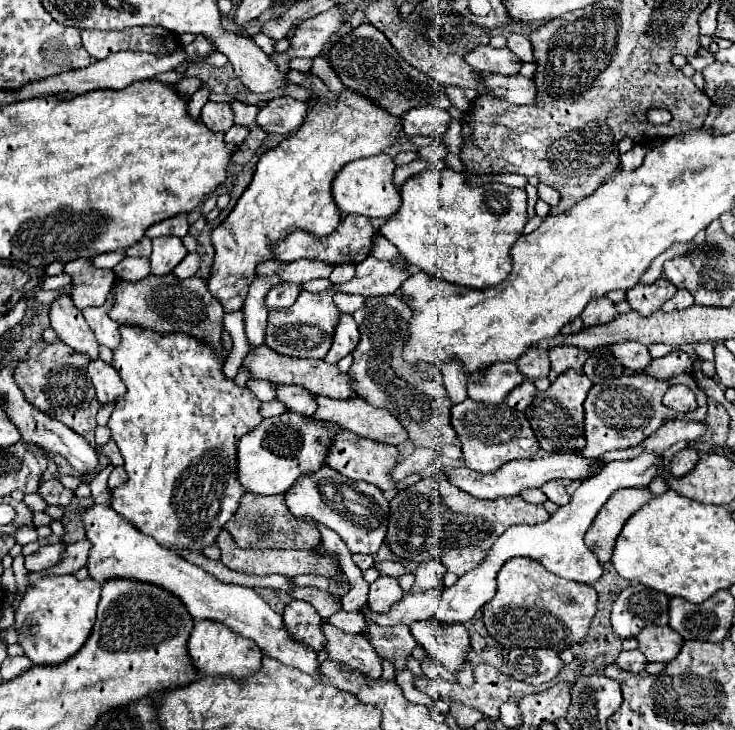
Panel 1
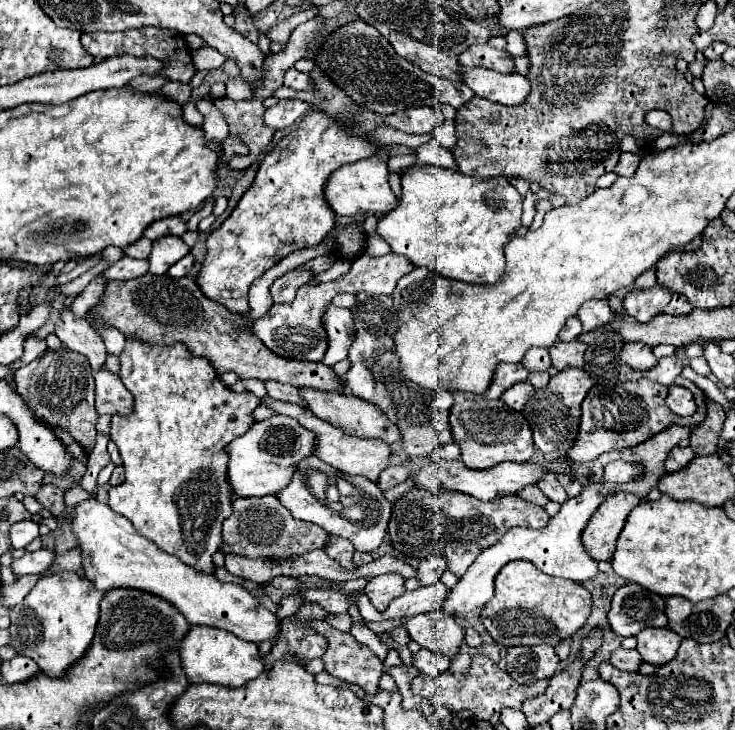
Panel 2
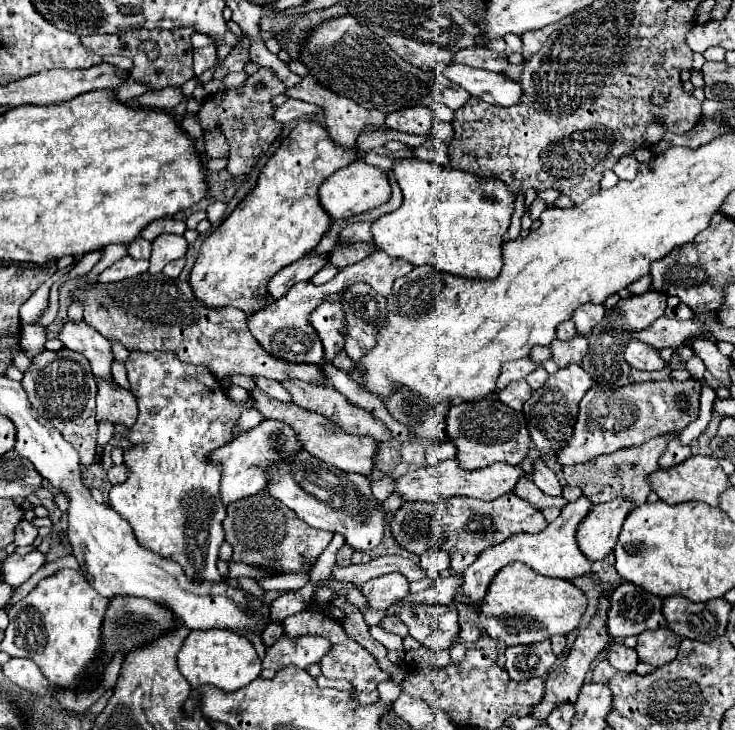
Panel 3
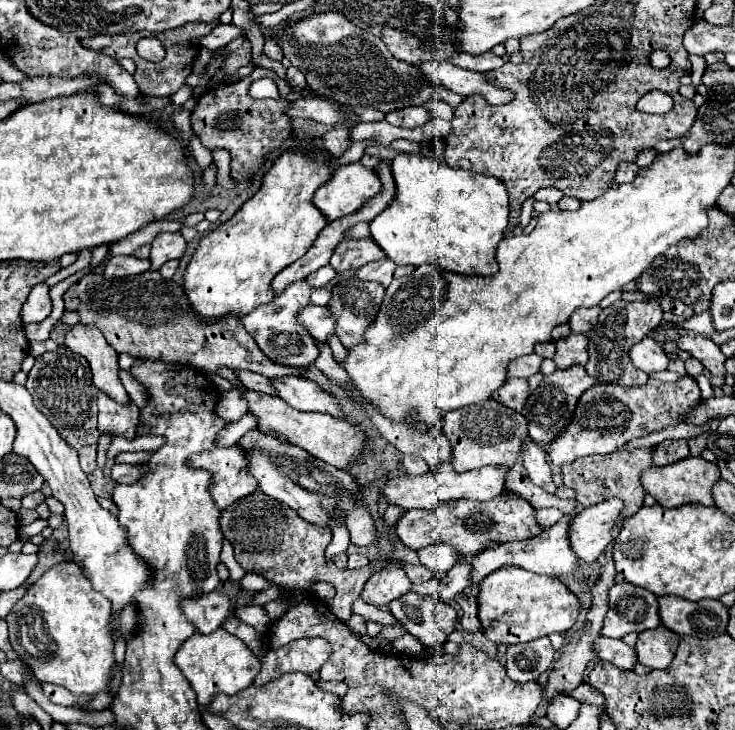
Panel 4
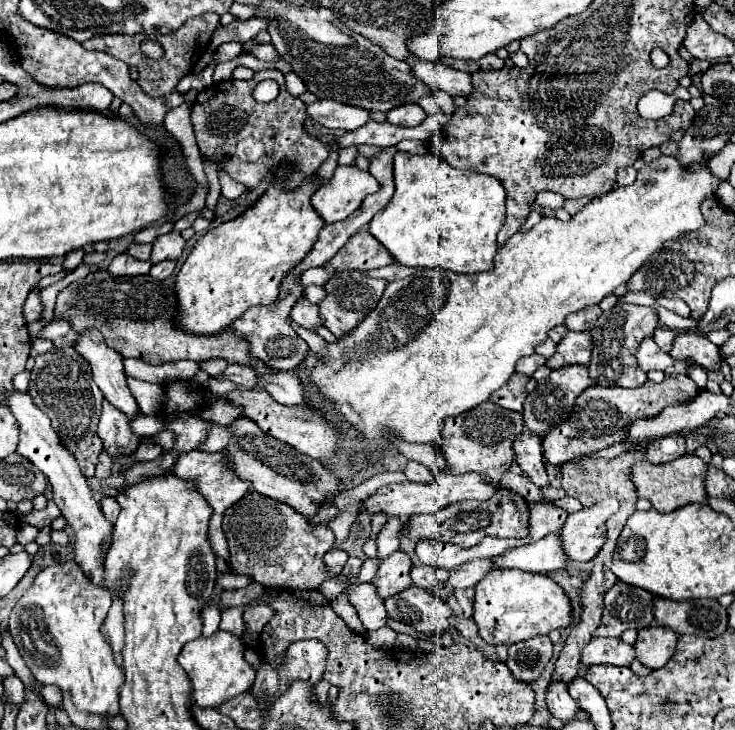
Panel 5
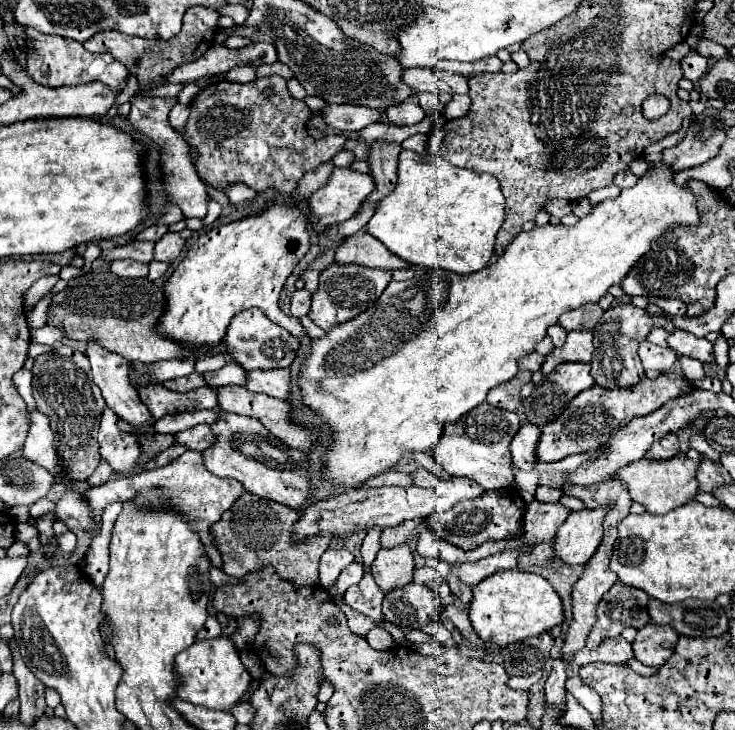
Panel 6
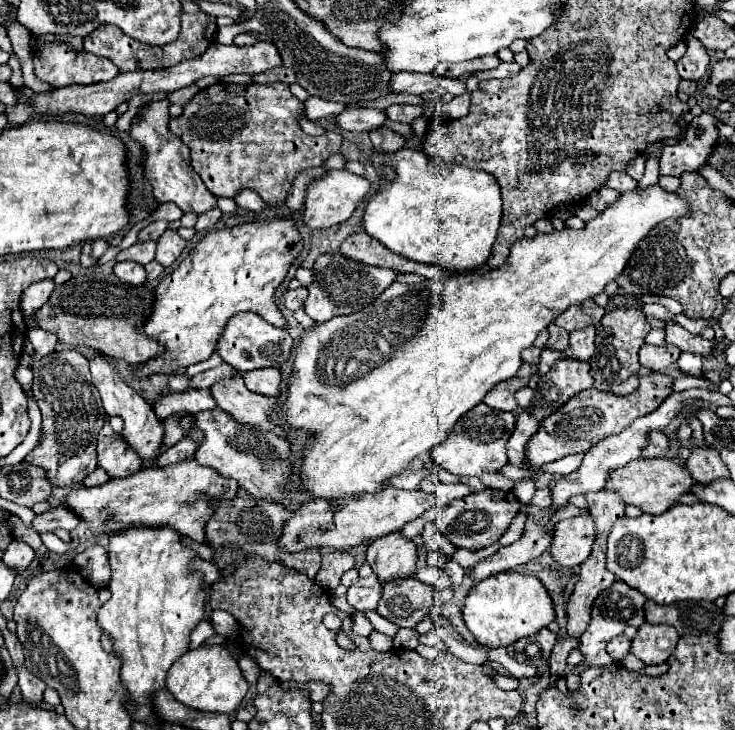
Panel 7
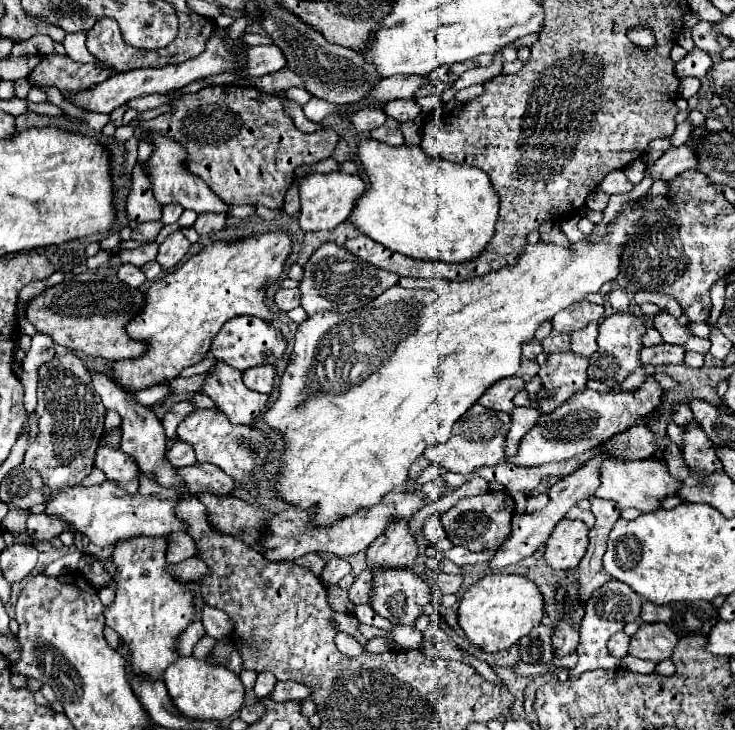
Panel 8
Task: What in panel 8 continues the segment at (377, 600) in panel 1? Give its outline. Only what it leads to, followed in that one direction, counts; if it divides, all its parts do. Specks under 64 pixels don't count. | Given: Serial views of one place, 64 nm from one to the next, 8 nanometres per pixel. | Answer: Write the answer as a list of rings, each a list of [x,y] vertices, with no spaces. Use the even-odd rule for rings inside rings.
[[[394,520],[384,530],[384,536],[378,536],[366,550],[366,560],[372,568],[412,568],[418,554],[418,546],[414,536],[410,534],[408,520]]]

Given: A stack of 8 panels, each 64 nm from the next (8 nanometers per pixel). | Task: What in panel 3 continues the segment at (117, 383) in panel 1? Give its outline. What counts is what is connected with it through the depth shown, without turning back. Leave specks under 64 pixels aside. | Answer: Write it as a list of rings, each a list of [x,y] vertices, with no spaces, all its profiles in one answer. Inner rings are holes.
[[[98,380],[98,396],[96,396],[96,420],[124,424],[130,428],[136,422],[138,404],[136,398],[120,388],[118,384]]]

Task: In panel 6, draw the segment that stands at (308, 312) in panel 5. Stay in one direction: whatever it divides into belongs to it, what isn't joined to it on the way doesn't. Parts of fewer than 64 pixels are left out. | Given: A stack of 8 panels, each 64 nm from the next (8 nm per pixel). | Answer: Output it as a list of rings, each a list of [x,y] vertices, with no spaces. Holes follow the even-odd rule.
[[[306,288],[296,290],[292,294],[292,298],[290,298],[290,310],[292,310],[292,316],[296,316],[296,318],[308,314],[308,310],[310,310],[310,292]]]

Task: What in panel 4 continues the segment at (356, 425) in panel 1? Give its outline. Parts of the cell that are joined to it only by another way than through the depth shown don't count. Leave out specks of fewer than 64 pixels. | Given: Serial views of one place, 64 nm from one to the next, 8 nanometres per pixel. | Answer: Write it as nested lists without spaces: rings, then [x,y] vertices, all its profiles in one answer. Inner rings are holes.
[[[302,376],[272,378],[272,386],[276,386],[278,398],[282,398],[286,404],[290,404],[296,410],[326,412],[326,414],[332,414],[336,418],[342,418],[342,412],[340,412],[336,398],[326,394],[314,382],[310,382]]]

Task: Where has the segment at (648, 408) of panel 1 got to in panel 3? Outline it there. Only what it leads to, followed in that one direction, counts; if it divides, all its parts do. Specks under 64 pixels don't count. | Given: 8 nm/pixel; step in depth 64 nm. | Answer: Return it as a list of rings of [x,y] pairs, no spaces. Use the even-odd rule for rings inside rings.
[[[664,380],[664,382],[642,382],[642,384],[628,384],[622,388],[608,388],[596,394],[596,386],[586,392],[580,400],[578,418],[574,424],[572,438],[564,448],[556,450],[554,456],[558,464],[570,466],[592,460],[600,454],[610,454],[622,448],[640,446],[654,436],[668,434],[672,430],[684,430],[690,422],[698,418],[700,406],[700,382],[698,380]],[[684,396],[688,408],[682,410],[676,406],[676,398]]]

